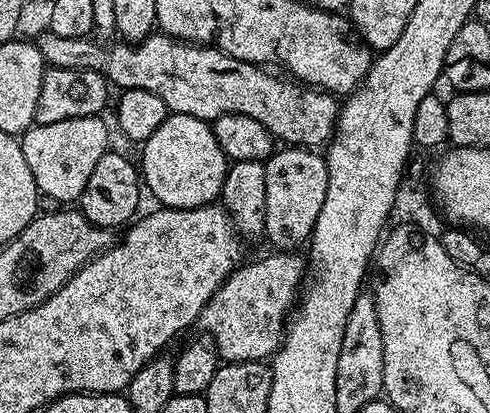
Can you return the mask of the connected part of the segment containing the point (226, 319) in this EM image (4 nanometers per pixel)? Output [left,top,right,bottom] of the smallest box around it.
[196,251,307,362]

